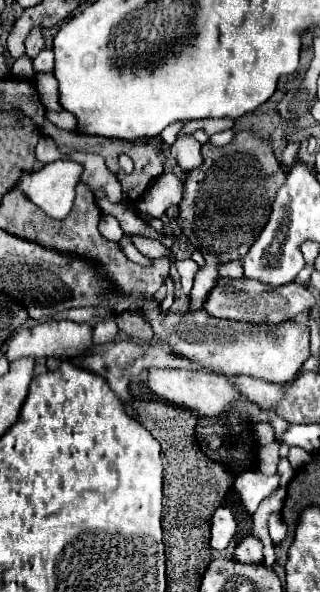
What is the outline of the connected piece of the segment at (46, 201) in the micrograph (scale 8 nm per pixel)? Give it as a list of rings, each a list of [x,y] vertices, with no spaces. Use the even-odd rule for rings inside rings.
[[[58,159],[32,173],[22,173],[16,189],[36,203],[48,217],[64,219],[74,201],[74,187],[82,175],[82,165]]]

